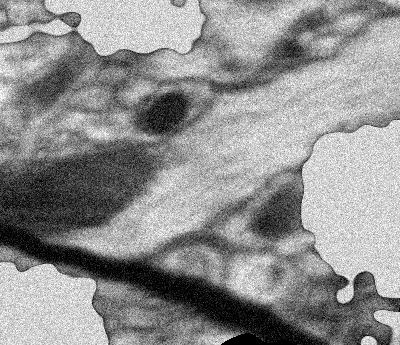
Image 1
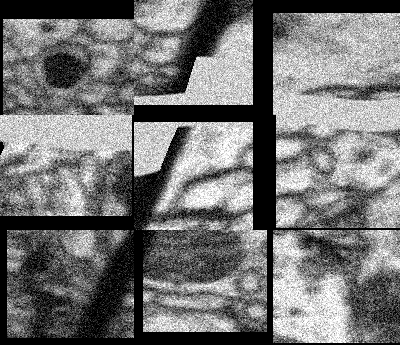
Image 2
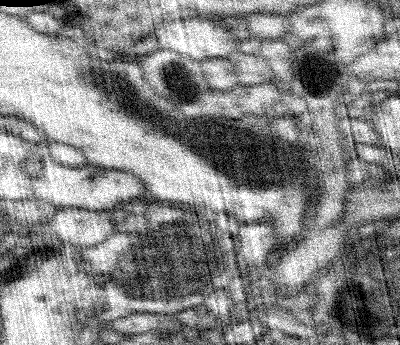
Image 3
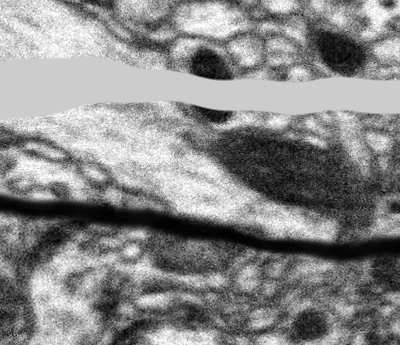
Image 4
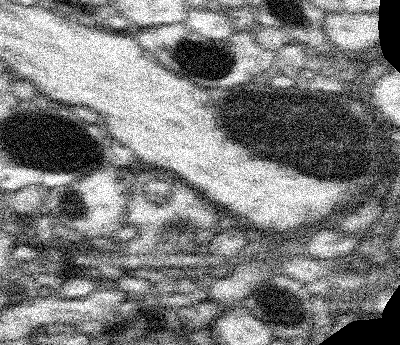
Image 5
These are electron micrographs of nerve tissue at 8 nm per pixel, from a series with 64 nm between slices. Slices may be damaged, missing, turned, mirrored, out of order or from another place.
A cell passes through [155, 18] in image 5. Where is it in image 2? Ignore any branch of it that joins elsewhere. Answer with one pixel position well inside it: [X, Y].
[172, 13]

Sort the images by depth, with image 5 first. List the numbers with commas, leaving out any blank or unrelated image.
5, 1, 4, 3, 2

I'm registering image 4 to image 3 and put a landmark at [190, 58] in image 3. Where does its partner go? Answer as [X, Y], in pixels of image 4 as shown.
[216, 40]

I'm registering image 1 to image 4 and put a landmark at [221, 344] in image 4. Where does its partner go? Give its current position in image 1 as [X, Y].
[172, 337]

